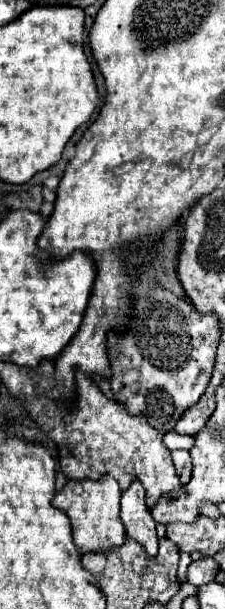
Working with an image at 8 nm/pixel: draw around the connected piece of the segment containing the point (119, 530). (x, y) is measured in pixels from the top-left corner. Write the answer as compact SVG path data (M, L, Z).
M103 477L101 481L73 481L69 480L63 491L59 491L53 499L53 505L61 509L73 527L73 539L77 549L85 553L101 553L109 549L117 549L125 541L125 527L119 519L119 499L121 489L117 481L111 477Z

